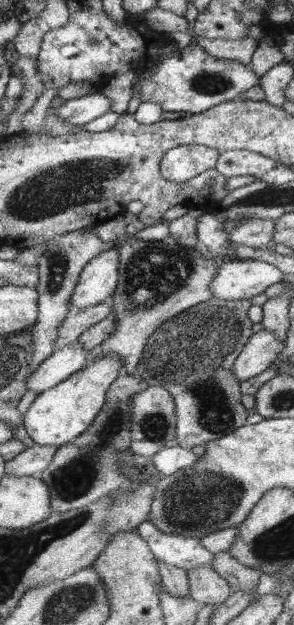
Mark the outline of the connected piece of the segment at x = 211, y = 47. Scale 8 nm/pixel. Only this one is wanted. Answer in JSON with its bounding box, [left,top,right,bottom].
[198,36,258,64]

